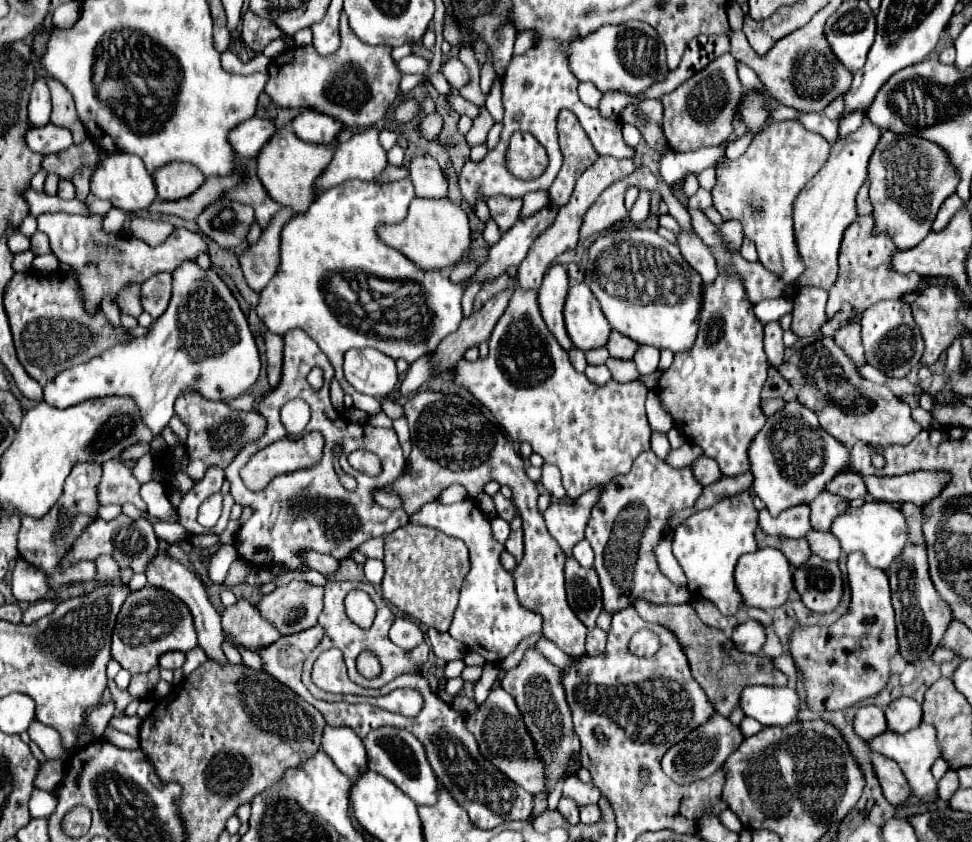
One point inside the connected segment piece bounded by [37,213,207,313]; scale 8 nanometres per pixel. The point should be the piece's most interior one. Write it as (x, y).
(102, 263)

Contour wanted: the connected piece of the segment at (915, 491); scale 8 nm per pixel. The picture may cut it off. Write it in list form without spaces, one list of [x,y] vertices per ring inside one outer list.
[[[913,471],[897,477],[863,477],[869,493],[887,503],[915,503],[919,507],[933,501],[945,485],[949,485],[951,475],[945,471]]]

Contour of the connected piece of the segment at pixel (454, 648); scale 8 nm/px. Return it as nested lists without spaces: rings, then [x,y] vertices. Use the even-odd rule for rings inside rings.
[[[429,629],[427,637],[429,637],[429,643],[433,647],[433,653],[439,659],[443,659],[443,661],[461,659],[465,655],[465,645],[461,645],[459,641],[455,641],[449,633],[441,633],[437,629]]]

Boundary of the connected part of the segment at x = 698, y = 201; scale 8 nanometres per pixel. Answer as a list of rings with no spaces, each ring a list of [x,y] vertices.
[[[699,189],[691,199],[689,199],[689,209],[707,209],[707,207],[713,207],[713,201],[711,201],[711,193],[705,191],[705,189]]]

